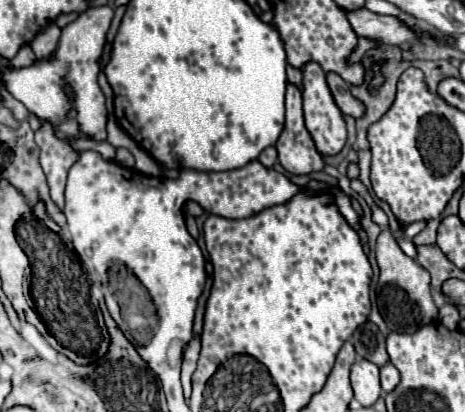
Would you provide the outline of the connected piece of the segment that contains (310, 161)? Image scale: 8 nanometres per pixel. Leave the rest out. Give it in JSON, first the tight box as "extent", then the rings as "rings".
{"extent":[276,85,324,175],"rings":[[[288,85],[286,89],[286,125],[276,143],[280,165],[294,175],[308,175],[312,171],[319,172],[324,161],[314,145],[312,135],[304,125],[302,111],[302,93]]]}

